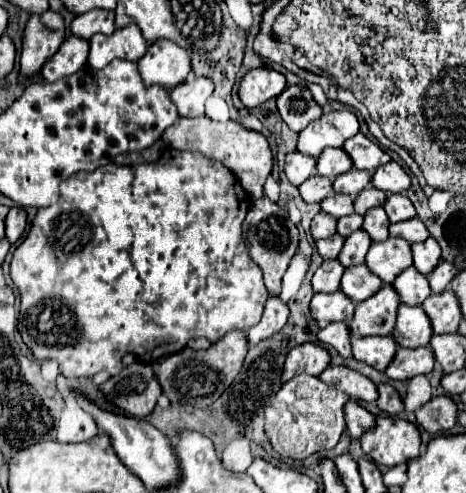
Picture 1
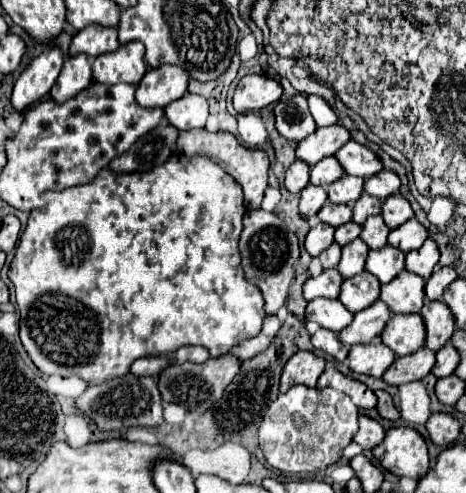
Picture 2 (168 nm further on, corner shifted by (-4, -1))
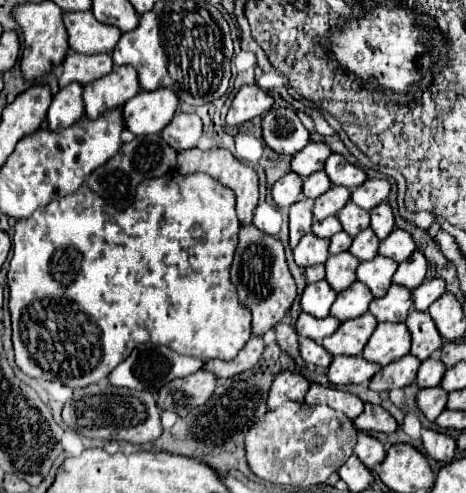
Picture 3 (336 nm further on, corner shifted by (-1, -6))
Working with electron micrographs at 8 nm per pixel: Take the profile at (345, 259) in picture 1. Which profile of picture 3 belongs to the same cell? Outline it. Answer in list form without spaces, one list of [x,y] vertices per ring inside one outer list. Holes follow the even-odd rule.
[[[349,251],[339,253],[339,255],[331,255],[325,263],[325,269],[327,269],[325,279],[339,293],[339,291],[351,287],[351,283],[355,281],[357,267],[359,267],[359,261],[355,261],[355,257]]]

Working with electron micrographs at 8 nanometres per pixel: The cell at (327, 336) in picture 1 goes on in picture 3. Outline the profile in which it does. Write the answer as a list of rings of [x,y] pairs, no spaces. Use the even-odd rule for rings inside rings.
[[[305,339],[301,343],[301,357],[309,365],[317,365],[317,367],[325,367],[325,369],[331,365],[331,359],[333,359],[331,353],[313,339]]]

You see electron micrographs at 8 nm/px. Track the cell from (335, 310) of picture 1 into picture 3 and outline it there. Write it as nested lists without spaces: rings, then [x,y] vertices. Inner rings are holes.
[[[301,313],[299,319],[297,319],[295,329],[303,337],[309,337],[309,339],[315,339],[315,341],[323,341],[325,337],[333,335],[339,325],[341,325],[341,321],[335,319],[335,317],[331,317],[331,315],[325,317],[325,319],[319,319],[319,317]]]

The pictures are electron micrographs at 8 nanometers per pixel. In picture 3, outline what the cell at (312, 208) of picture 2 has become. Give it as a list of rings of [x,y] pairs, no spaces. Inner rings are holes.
[[[301,199],[291,205],[289,209],[289,241],[291,247],[299,243],[299,239],[311,231],[313,225],[313,211],[311,207],[315,205],[313,199]]]

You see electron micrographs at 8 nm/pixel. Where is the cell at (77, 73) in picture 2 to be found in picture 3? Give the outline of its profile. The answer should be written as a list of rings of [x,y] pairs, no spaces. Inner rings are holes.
[[[69,83],[53,95],[53,101],[47,111],[49,129],[59,131],[73,125],[83,115],[83,87],[79,83]]]

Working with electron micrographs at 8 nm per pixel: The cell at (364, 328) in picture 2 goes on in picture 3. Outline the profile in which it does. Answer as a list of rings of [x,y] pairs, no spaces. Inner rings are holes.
[[[363,313],[355,319],[347,319],[339,325],[339,329],[331,337],[323,339],[323,347],[331,355],[361,355],[375,327],[377,327],[377,319],[371,313]]]

